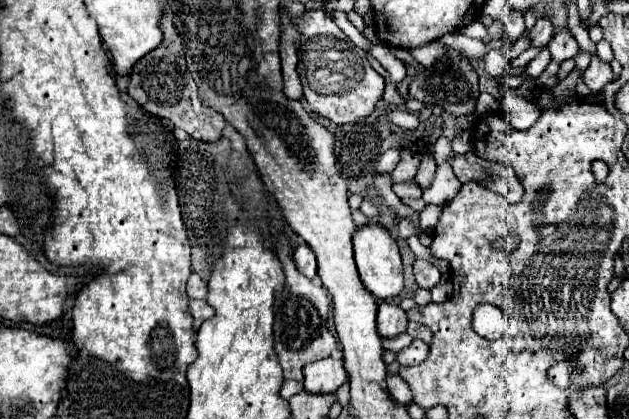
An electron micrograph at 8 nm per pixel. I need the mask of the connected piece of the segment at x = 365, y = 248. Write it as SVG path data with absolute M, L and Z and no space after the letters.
M370 223L366 227L360 227L354 233L354 257L356 257L360 279L366 291L370 291L374 297L386 301L386 299L398 297L404 291L404 275L402 275L402 261L400 261L398 245L382 225Z

